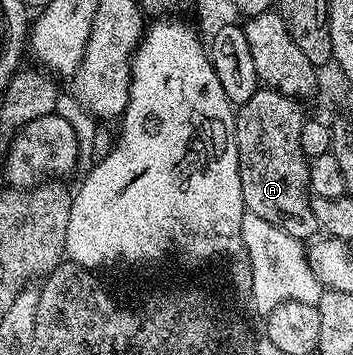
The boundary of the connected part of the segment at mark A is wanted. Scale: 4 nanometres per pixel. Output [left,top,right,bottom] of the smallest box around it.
[235,88,320,241]

